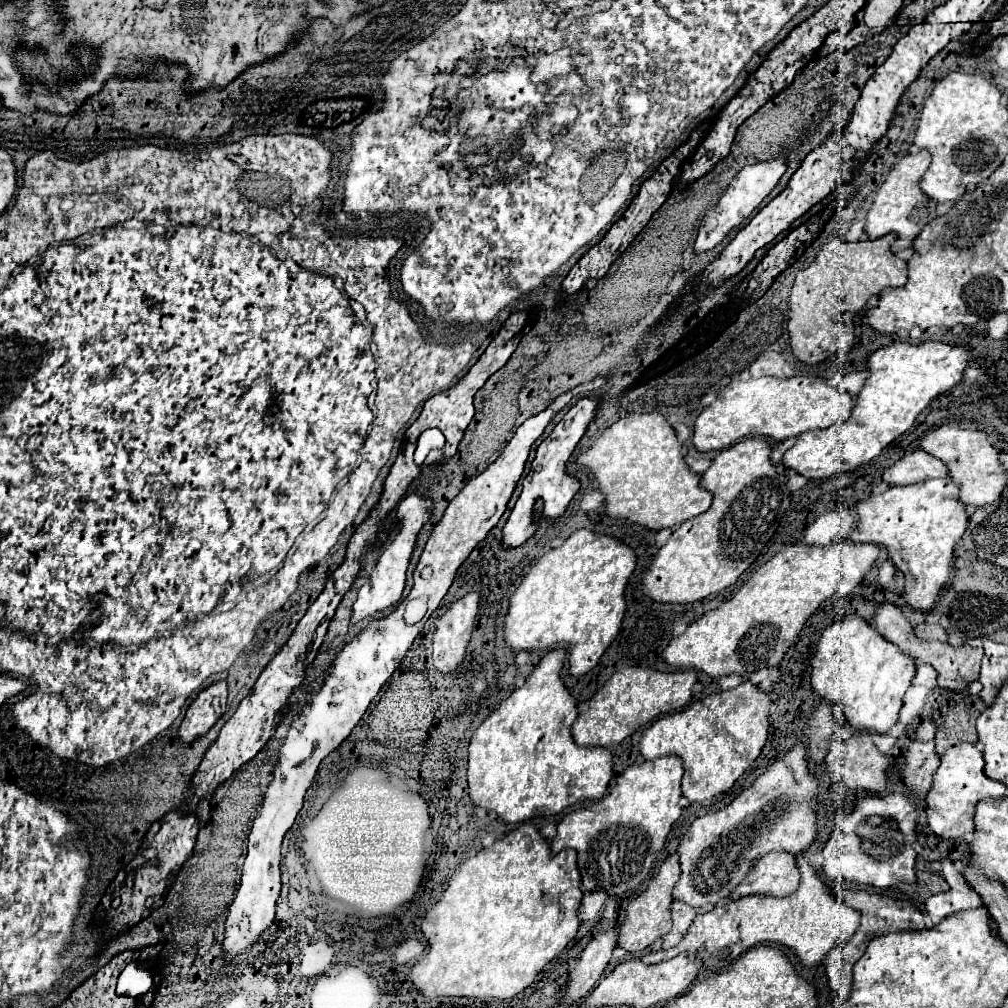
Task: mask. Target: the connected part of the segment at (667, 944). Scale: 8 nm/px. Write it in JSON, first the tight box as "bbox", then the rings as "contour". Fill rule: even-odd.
{"bbox":[663,903,695,949],"contour":[[[671,903],[671,919],[673,919],[673,927],[671,927],[671,931],[667,933],[667,935],[663,935],[663,949],[671,949],[671,947],[675,947],[681,939],[683,939],[683,935],[687,933],[687,929],[689,929],[689,925],[693,923],[693,919],[695,919],[695,909],[691,909],[691,907],[687,907],[685,903]]]}

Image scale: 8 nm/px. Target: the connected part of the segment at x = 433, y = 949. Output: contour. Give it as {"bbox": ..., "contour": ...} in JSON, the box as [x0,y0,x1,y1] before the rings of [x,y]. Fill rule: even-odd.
{"bbox":[409,823,583,1001],"contour":[[[521,823],[515,831],[511,831],[503,839],[495,841],[495,845],[491,849],[483,849],[475,857],[467,859],[461,865],[461,869],[453,875],[445,893],[435,903],[435,907],[425,915],[425,919],[421,923],[421,931],[423,931],[425,941],[429,943],[429,951],[425,953],[425,957],[421,957],[409,969],[409,981],[427,999],[435,999],[435,997],[491,997],[491,999],[501,999],[501,1001],[511,999],[517,993],[521,993],[523,989],[527,989],[535,981],[539,971],[551,959],[555,959],[567,947],[567,943],[575,937],[575,933],[579,929],[577,911],[579,911],[579,905],[581,905],[581,897],[583,897],[583,891],[579,889],[579,871],[577,871],[577,865],[575,865],[575,851],[561,851],[559,855],[551,855],[549,843],[541,837],[541,833],[535,829],[535,825],[533,823]]]}

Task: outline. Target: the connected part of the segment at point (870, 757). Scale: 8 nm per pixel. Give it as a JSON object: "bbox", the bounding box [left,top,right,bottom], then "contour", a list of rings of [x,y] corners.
{"bbox":[825,735,889,793],"contour":[[[835,735],[829,745],[829,751],[825,755],[825,769],[831,777],[831,781],[839,783],[847,789],[863,789],[869,793],[883,793],[887,787],[887,777],[885,777],[887,767],[889,767],[887,757],[883,757],[877,751],[877,747],[873,745],[869,735],[849,735],[849,737]]]}

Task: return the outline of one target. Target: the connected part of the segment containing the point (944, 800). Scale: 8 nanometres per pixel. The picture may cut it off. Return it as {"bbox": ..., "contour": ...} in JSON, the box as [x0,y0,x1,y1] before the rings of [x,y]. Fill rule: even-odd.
{"bbox":[925,743,1005,839],"contour":[[[957,743],[949,747],[941,755],[941,765],[933,775],[933,785],[925,797],[927,803],[927,823],[933,829],[935,835],[943,839],[973,839],[973,813],[975,803],[981,799],[1003,799],[1005,787],[1001,783],[995,783],[983,775],[983,753],[977,749],[977,745],[971,743]]]}

